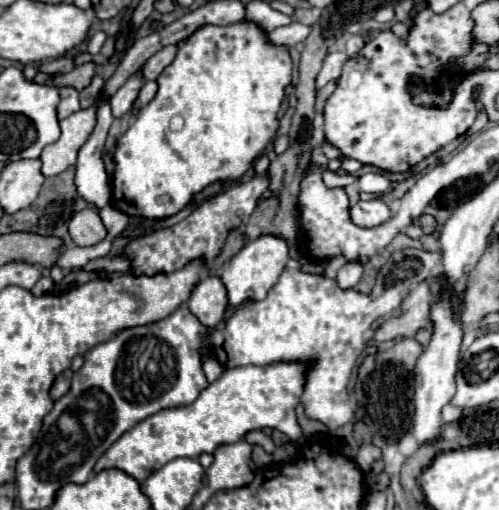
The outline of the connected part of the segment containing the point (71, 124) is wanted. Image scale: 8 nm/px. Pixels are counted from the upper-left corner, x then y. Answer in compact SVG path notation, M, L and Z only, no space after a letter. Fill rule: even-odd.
M93 100L89 108L81 108L79 112L59 122L59 128L61 128L59 140L53 144L47 144L39 156L43 176L47 176L47 172L63 172L65 168L75 164L79 148L85 144L85 140L95 128L97 106L99 106L99 100Z

